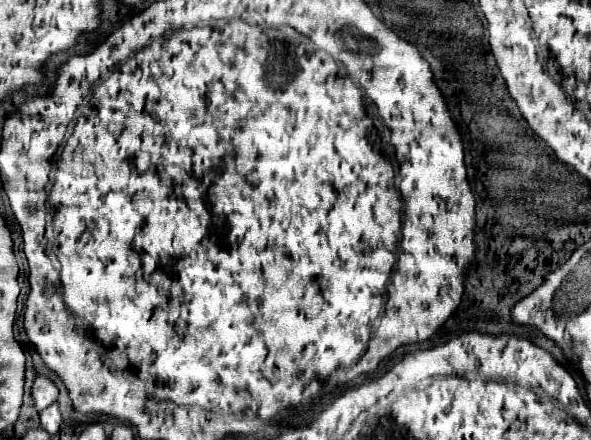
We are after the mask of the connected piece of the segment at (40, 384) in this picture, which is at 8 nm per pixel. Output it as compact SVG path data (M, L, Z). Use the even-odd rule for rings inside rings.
M38 375L32 385L32 397L34 397L36 409L42 411L58 399L58 389L46 375Z

